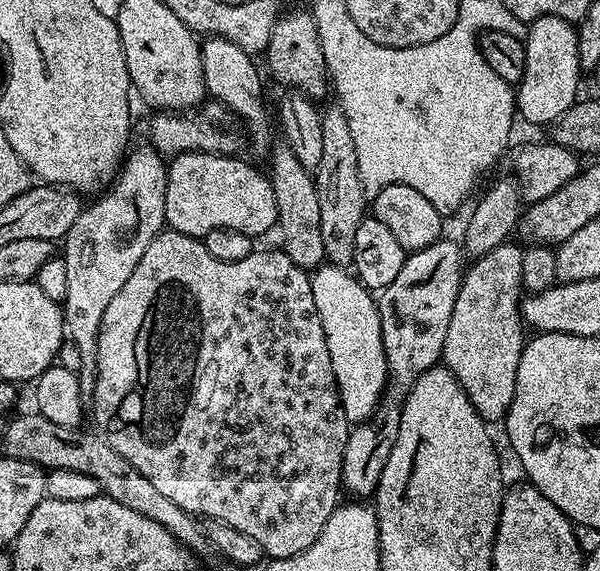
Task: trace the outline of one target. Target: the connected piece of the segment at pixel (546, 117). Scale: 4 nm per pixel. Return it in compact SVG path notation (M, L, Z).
M545 16L528 23L527 33L523 39L527 64L523 68L523 80L515 86L515 110L525 122L533 126L556 124L574 104L579 101L577 89L581 86L583 71L579 58L578 27L559 16Z

